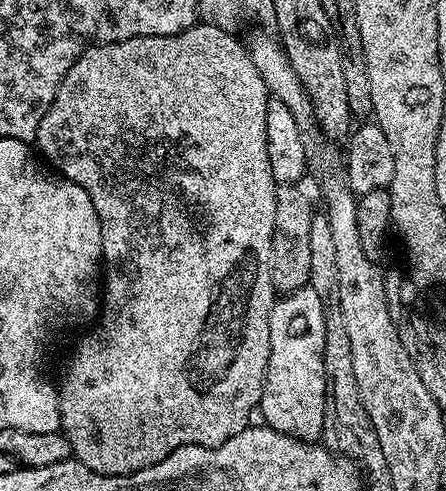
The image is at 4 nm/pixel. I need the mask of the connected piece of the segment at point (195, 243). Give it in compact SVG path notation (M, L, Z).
M198 21L183 33L174 35L140 35L124 39L118 43L98 43L86 46L85 51L67 69L43 121L39 121L35 147L43 156L44 162L50 168L56 169L64 178L69 179L75 185L79 185L91 197L91 205L95 205L95 213L99 213L101 222L101 254L103 256L103 302L99 307L99 320L97 331L90 335L85 335L81 339L81 344L73 351L73 356L69 359L69 368L65 371L61 383L59 379L59 409L61 410L61 431L67 437L67 441L73 450L72 458L77 462L87 465L100 475L130 475L136 471L141 471L144 467L155 465L163 461L175 449L186 447L187 445L199 445L200 447L218 447L223 445L231 437L235 437L244 429L250 426L249 419L258 410L265 384L265 374L267 373L267 361L269 360L269 350L271 349L271 329L269 328L269 318L271 309L275 302L275 288L271 281L271 241L273 240L273 226L275 225L275 197L279 184L273 180L271 173L271 161L267 161L267 105L270 101L270 93L263 77L259 77L259 69L255 69L255 61L251 61L249 48L244 42L241 43L232 35L232 30L217 26L216 23L208 21Z

